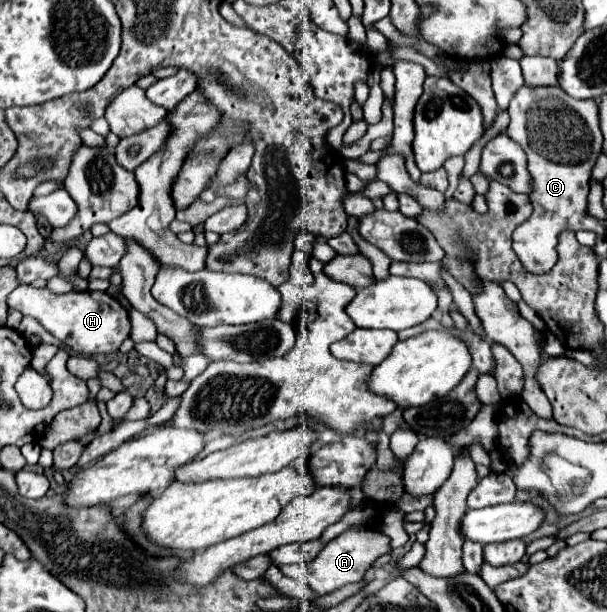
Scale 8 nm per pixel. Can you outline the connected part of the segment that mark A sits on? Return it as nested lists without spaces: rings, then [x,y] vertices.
[[[354,527],[348,529],[346,533],[342,533],[340,537],[332,539],[322,553],[308,563],[308,573],[306,573],[306,581],[310,583],[310,587],[318,593],[318,595],[326,595],[332,593],[348,583],[356,583],[364,577],[364,573],[368,571],[368,567],[384,553],[390,551],[388,547],[390,539],[386,535],[382,535],[376,529],[368,529],[368,527]]]

